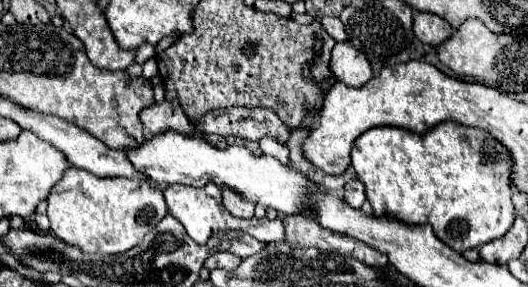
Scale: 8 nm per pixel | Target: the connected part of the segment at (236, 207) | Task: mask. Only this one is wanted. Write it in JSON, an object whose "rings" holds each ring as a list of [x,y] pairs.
{"rings":[[[223,188],[221,192],[223,192],[223,204],[233,216],[237,216],[237,218],[253,216],[253,204],[245,204],[245,200],[241,200],[241,196],[233,196],[233,192],[229,192],[227,188]]]}

